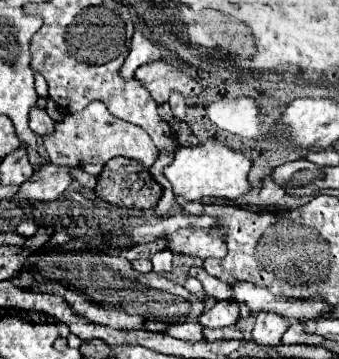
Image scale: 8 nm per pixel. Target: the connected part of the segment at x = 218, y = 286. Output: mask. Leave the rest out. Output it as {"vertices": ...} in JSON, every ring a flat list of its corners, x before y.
{"vertices":[[202,267,191,268,189,275,197,278,202,283,206,295,212,296,217,300,231,300,232,291,230,286,218,278,208,275]]}

